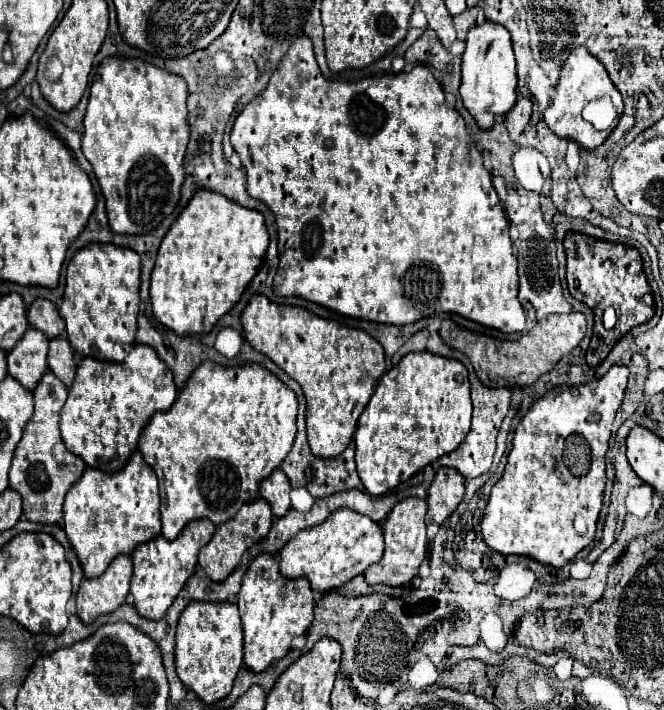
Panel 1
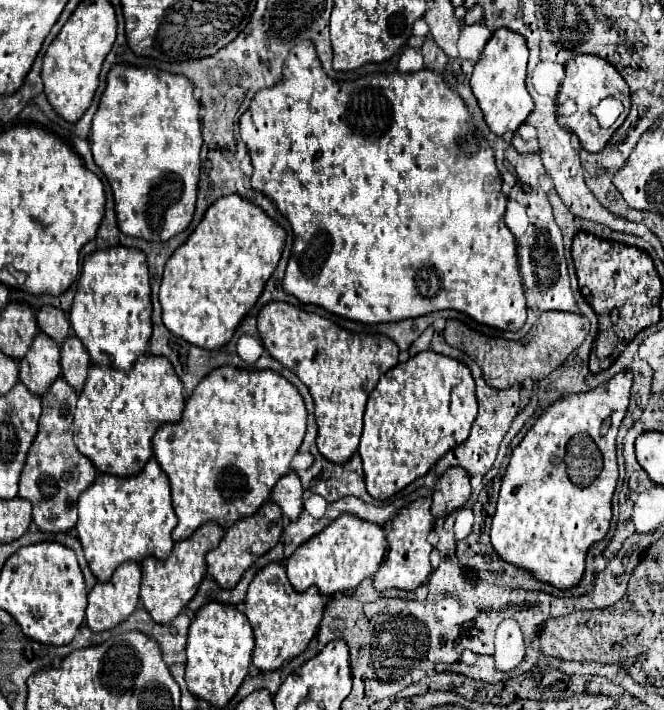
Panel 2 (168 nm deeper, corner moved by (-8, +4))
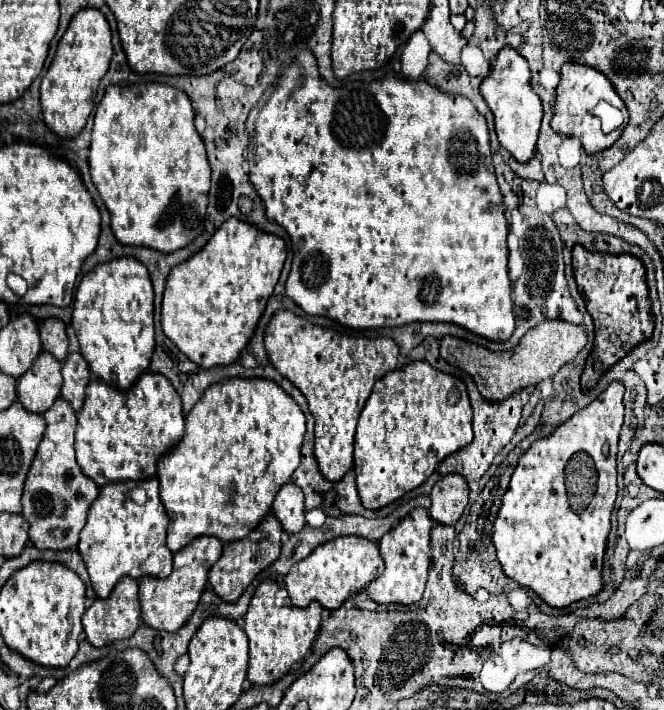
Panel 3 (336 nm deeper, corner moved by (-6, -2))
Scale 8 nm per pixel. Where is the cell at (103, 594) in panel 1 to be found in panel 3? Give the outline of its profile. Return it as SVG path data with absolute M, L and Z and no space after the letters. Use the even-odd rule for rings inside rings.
M124 577L112 591L108 599L96 599L90 609L86 609L82 617L84 633L94 647L104 647L114 641L122 641L134 635L140 625L140 601L138 601L138 583L130 577Z

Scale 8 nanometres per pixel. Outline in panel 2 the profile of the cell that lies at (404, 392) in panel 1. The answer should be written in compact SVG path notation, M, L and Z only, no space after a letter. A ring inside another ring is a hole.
M422 351L384 373L366 403L360 455L366 489L374 499L388 499L414 479L426 475L434 463L462 441L478 415L470 369L452 357Z

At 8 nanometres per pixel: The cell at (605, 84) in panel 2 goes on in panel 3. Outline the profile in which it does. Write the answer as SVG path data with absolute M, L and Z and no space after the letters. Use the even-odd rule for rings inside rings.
M564 63L562 65L562 71L560 71L560 85L556 89L556 103L554 103L554 117L550 121L552 129L562 133L562 135L568 135L568 137L576 137L582 141L584 145L584 151L588 155L592 153L598 153L602 149L608 149L618 137L620 133L618 131L612 131L612 133L602 133L600 129L588 129L588 115L590 111L594 109L594 105L598 101L608 101L610 105L616 105L624 117L628 119L628 111L626 111L626 105L624 101L618 97L618 93L614 91L614 87L610 85L610 81L598 73L596 69L588 67L588 65L580 65L580 63Z

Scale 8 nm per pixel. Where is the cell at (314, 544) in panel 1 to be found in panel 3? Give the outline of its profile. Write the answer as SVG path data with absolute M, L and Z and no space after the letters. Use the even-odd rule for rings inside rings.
M336 537L314 549L310 557L296 563L286 575L284 585L296 607L306 607L310 601L318 601L324 609L338 609L352 593L366 589L370 581L380 577L382 571L384 561L374 541L364 541L364 537Z

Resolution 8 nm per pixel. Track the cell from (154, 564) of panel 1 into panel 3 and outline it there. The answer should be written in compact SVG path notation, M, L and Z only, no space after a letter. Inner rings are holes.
M198 537L188 547L174 555L174 569L166 579L158 577L142 577L140 585L140 603L142 603L142 621L158 631L178 631L194 613L200 595L206 589L208 571L222 555L222 541L214 537Z

